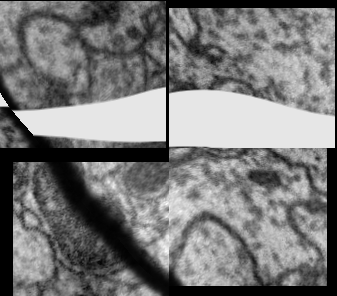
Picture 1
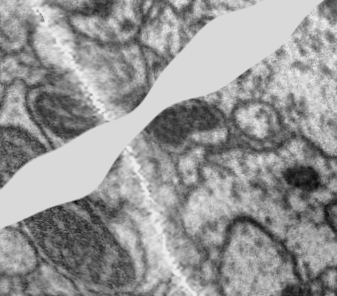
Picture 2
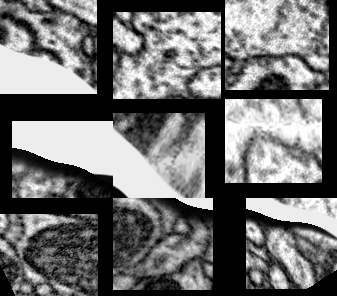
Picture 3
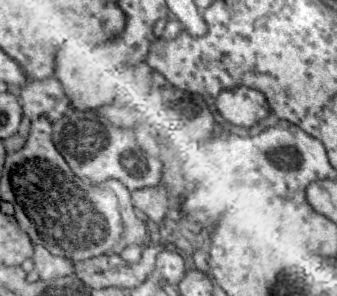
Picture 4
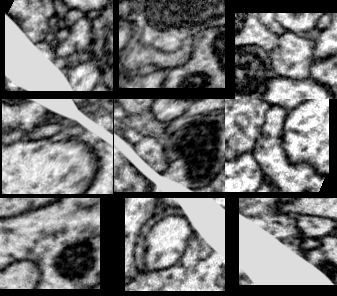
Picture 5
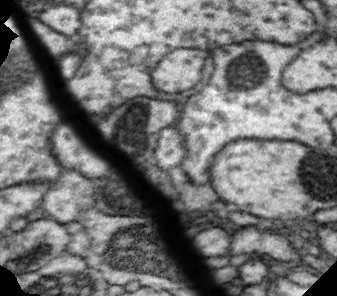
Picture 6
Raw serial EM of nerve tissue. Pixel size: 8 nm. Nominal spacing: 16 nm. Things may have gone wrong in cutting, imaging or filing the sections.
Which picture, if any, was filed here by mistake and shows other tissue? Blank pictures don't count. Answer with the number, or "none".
none

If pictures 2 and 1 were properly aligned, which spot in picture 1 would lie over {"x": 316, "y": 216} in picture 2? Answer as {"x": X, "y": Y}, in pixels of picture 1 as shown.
{"x": 277, "y": 215}

